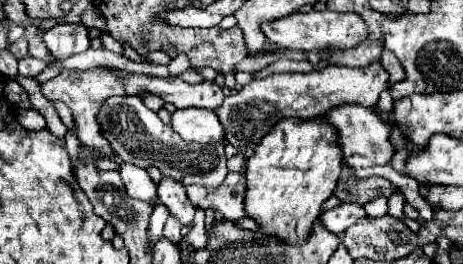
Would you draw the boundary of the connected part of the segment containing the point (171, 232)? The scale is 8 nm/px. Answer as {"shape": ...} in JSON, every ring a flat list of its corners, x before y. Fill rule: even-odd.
{"shape":[[168,217,168,221,166,221,166,225,164,225,164,237,166,239,170,239,172,243,178,243,180,241,180,229,182,229,182,225,180,225,180,221,176,221,176,217]]}

